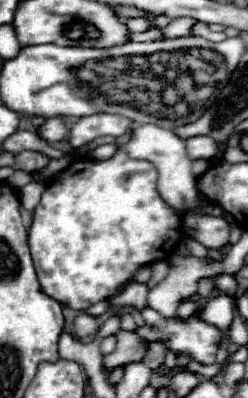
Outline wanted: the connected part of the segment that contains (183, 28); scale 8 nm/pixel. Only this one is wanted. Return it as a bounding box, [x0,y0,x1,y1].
[155,17,197,39]

